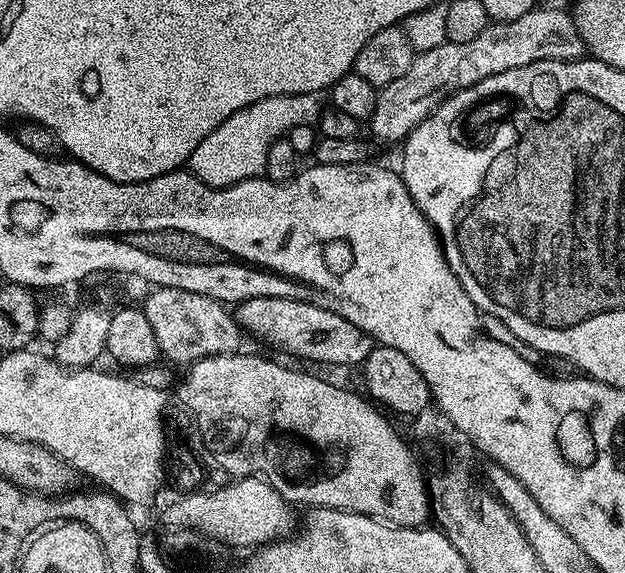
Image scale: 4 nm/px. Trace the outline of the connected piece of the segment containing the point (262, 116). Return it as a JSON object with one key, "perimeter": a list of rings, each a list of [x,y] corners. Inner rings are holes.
{"perimeter":[[[311,92],[286,94],[285,96],[267,96],[250,107],[238,110],[222,122],[209,136],[202,138],[198,146],[188,157],[187,167],[193,176],[211,188],[228,188],[243,180],[259,177],[266,166],[266,154],[270,146],[281,139],[295,124],[317,123],[320,116],[320,104]]]}

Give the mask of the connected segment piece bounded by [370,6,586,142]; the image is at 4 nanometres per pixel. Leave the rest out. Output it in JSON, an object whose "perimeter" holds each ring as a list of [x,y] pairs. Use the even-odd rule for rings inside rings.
{"perimeter":[[[536,6],[514,21],[489,23],[478,38],[470,42],[448,40],[434,50],[413,55],[410,70],[402,78],[394,78],[376,94],[376,105],[370,117],[372,132],[380,140],[403,142],[427,118],[429,112],[454,93],[474,86],[494,74],[518,70],[543,60],[578,60],[585,55],[584,39],[576,29],[576,21],[560,8]]]}

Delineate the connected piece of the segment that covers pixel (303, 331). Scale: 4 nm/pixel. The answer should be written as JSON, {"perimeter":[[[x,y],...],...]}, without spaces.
{"perimeter":[[[252,296],[239,301],[234,315],[237,324],[245,333],[253,332],[296,356],[306,360],[317,360],[320,364],[363,365],[365,358],[372,352],[374,341],[354,322],[342,318],[335,310],[314,306],[305,300],[291,300],[277,296]]]}

